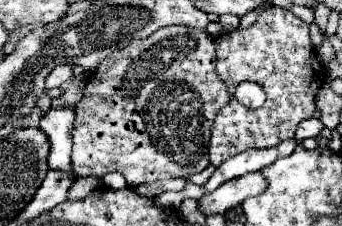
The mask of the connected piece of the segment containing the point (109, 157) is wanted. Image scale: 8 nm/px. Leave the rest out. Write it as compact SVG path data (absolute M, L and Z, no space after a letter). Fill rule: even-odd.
M165 27L149 35L145 41L133 41L125 49L111 53L91 73L85 95L77 103L77 117L73 127L71 163L77 177L119 171L131 187L137 183L153 183L159 179L187 177L199 173L209 165L209 137L215 115L229 103L227 85L215 73L215 39L195 27ZM169 53L181 53L171 59Z

